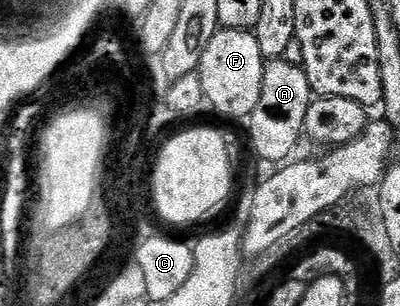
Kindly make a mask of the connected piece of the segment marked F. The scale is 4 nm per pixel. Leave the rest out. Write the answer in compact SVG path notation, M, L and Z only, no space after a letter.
M218 30L206 46L198 70L207 106L213 107L220 115L247 120L258 105L258 97L262 97L265 62L253 32Z

